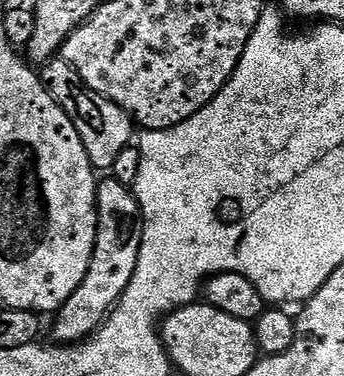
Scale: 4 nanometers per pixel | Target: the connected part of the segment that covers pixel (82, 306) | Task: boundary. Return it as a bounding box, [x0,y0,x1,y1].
[55,178,143,345]

